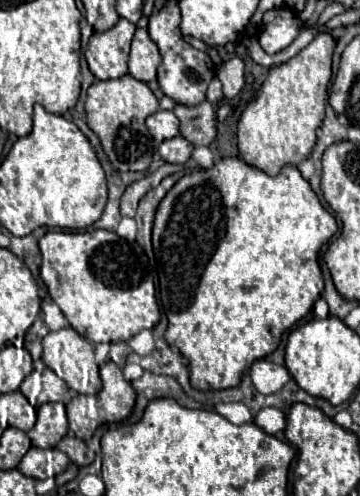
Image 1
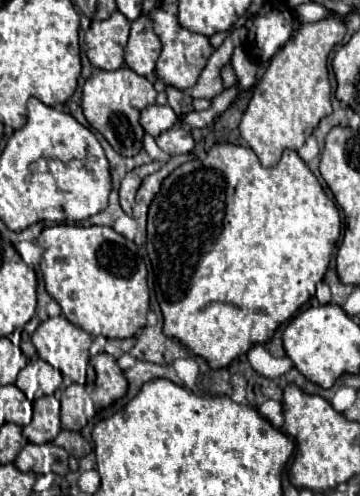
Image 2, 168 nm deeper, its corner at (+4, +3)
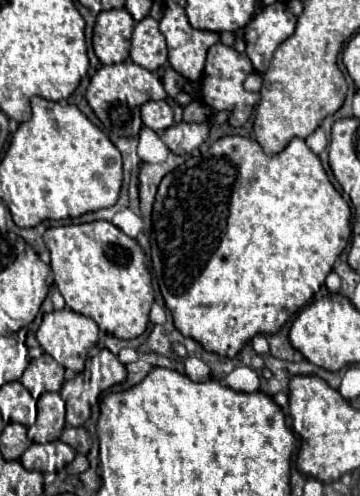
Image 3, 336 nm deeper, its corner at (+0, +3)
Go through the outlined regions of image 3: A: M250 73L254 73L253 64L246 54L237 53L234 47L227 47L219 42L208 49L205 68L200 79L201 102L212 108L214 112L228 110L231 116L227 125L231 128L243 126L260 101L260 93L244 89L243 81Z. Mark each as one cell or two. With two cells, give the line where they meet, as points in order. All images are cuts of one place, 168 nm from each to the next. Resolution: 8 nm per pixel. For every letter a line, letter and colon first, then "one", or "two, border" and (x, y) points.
A: one

